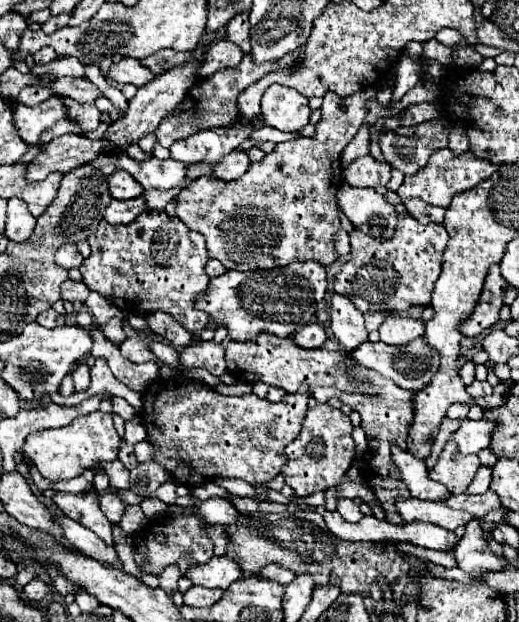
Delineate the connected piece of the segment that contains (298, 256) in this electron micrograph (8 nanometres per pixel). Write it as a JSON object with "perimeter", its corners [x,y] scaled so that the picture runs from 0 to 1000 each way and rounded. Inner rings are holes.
{"perimeter":[[[705,141],[674,158],[659,158],[647,148],[632,148],[617,174],[620,193],[609,199],[609,219],[532,232],[532,238],[520,248],[513,248],[501,260],[482,264],[466,289],[428,293],[405,280],[370,289],[358,302],[347,305],[343,315],[335,315],[335,322],[328,322],[328,328],[320,331],[320,344],[343,347],[366,370],[385,373],[397,383],[405,415],[420,415],[439,434],[532,431],[551,428],[559,421],[593,421],[593,418],[609,418],[624,428],[640,424],[651,415],[640,389],[644,373],[655,363],[647,338],[647,309],[659,299],[655,248],[697,203],[697,193],[705,190],[705,161],[721,158],[724,141]],[[497,341],[516,344],[505,360],[493,354]]]}

